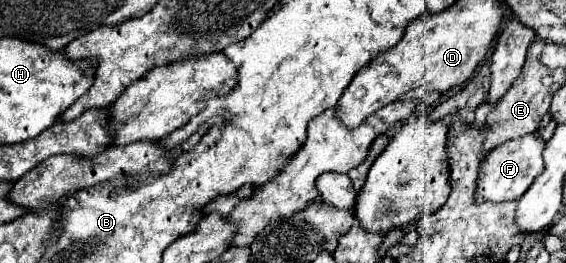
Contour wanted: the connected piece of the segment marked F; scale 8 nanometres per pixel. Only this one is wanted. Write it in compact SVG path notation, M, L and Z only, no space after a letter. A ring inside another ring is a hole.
M524 135L520 139L506 141L504 145L492 149L482 163L482 171L478 173L478 187L476 187L476 203L504 203L504 201L516 201L524 195L524 191L532 185L532 181L542 173L542 151L544 141L536 135Z

